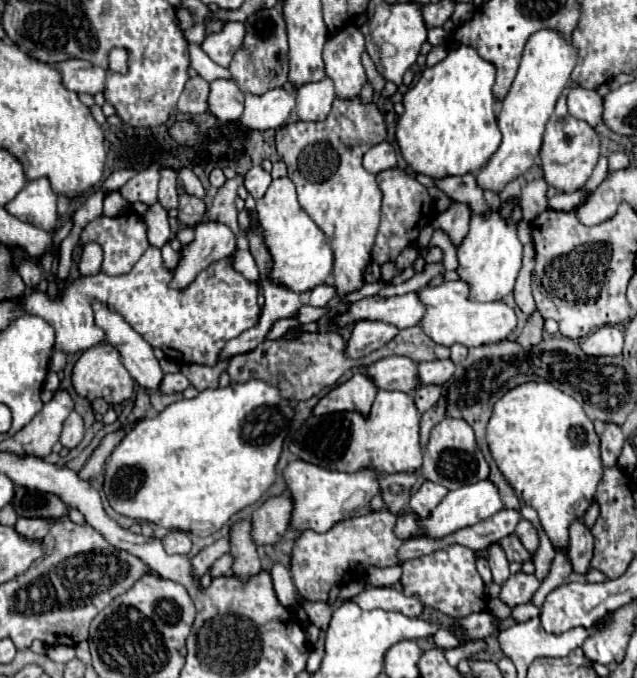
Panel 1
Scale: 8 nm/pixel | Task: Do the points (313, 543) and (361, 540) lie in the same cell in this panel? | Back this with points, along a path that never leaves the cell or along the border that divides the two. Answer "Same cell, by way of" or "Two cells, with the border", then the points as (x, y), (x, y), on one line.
Same cell, by way of (313, 555), (336, 556)

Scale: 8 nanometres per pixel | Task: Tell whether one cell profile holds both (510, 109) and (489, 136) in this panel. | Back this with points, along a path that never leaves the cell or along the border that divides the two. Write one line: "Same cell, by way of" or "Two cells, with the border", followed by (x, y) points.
Two cells, with the border (475, 174), (483, 166), (487, 165), (487, 162), (493, 157), (493, 154), (495, 154), (502, 142), (502, 134), (497, 126), (496, 117), (498, 103)

